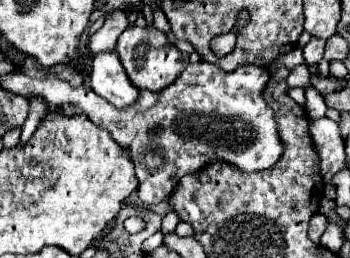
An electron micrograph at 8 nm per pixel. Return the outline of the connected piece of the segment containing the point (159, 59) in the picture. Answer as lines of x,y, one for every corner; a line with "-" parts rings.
131,25
127,27
119,41
117,41
117,53
121,57
121,63
125,67
125,73
129,75
129,81
137,87
137,89
147,89
147,91
155,91
159,93
161,89
169,87
175,77
181,75
181,71
187,67
189,63
189,55
181,53
173,43
169,43
169,39
155,27
137,27

